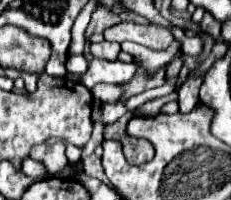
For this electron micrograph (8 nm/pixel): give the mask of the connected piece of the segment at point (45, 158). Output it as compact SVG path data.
M57 142L57 144L53 144L53 146L45 146L45 144L35 146L35 148L31 150L31 158L37 160L37 162L41 162L41 164L45 166L45 172L47 172L47 174L55 174L55 172L63 170L65 164L67 164L65 144L63 144L63 142Z

